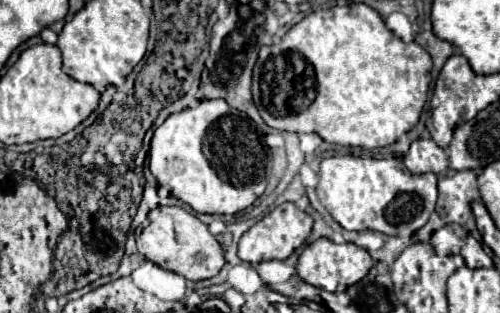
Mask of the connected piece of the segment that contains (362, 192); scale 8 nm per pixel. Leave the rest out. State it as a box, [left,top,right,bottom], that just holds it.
[317,156,437,236]

